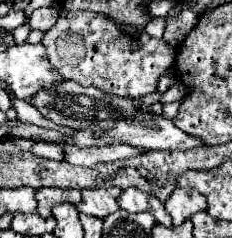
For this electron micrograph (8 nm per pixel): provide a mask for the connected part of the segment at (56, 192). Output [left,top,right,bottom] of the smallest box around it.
[35,187,83,219]

